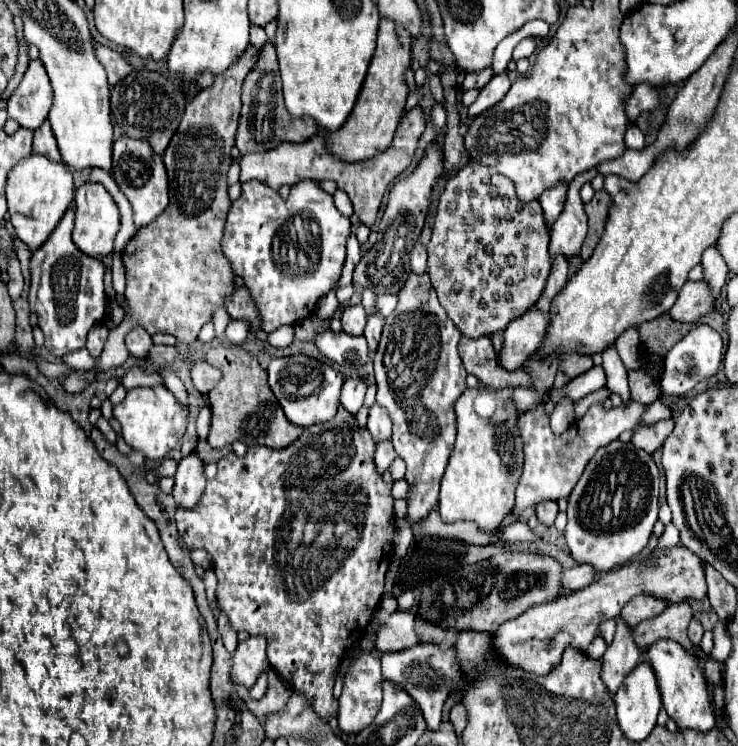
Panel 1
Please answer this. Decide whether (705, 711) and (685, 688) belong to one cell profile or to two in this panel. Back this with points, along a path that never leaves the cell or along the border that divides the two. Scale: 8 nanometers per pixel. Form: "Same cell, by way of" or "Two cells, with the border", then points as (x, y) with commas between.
Same cell, by way of (697, 696)

